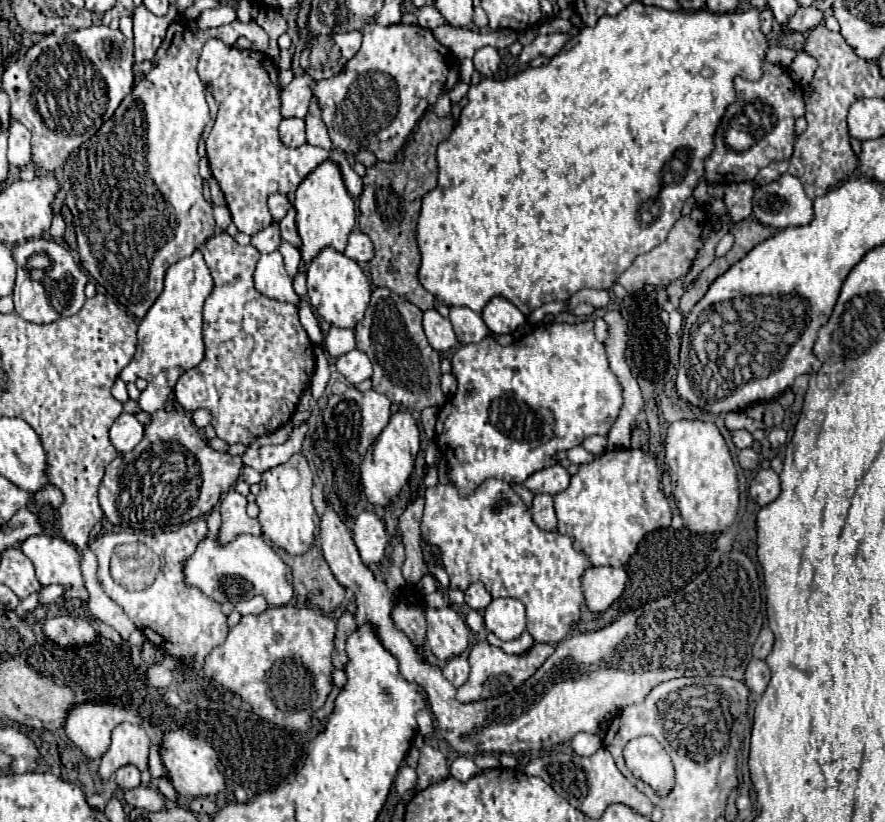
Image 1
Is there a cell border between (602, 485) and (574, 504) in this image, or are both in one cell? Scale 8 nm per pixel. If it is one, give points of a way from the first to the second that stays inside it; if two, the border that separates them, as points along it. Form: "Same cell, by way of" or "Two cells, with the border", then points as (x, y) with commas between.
Same cell, by way of (590, 498)

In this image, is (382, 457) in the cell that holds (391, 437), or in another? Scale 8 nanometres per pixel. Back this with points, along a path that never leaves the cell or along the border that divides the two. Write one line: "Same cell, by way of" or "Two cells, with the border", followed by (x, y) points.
Same cell, by way of (381, 456)

